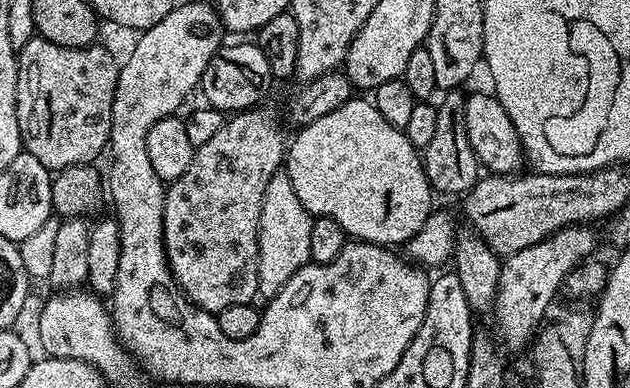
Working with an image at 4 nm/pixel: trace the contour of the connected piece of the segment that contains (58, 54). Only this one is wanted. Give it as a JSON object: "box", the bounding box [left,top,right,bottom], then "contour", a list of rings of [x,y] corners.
{"box":[17,34,120,174],"contour":[[[36,34],[25,46],[18,49],[19,73],[17,74],[17,122],[21,126],[21,138],[25,151],[33,154],[41,166],[54,174],[69,166],[89,164],[104,155],[111,139],[111,115],[113,94],[117,90],[120,61],[107,48],[70,48],[57,46]]]}

